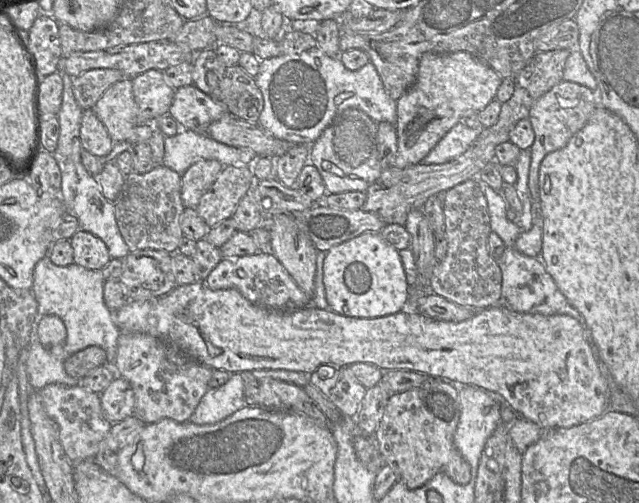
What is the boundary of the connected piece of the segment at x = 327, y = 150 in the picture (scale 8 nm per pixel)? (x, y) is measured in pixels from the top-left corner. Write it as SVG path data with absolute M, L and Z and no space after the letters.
M347 108L334 116L310 146L309 155L309 162L317 168L325 183L326 193L366 192L380 177L383 169L379 159L377 133L378 123L358 109Z

